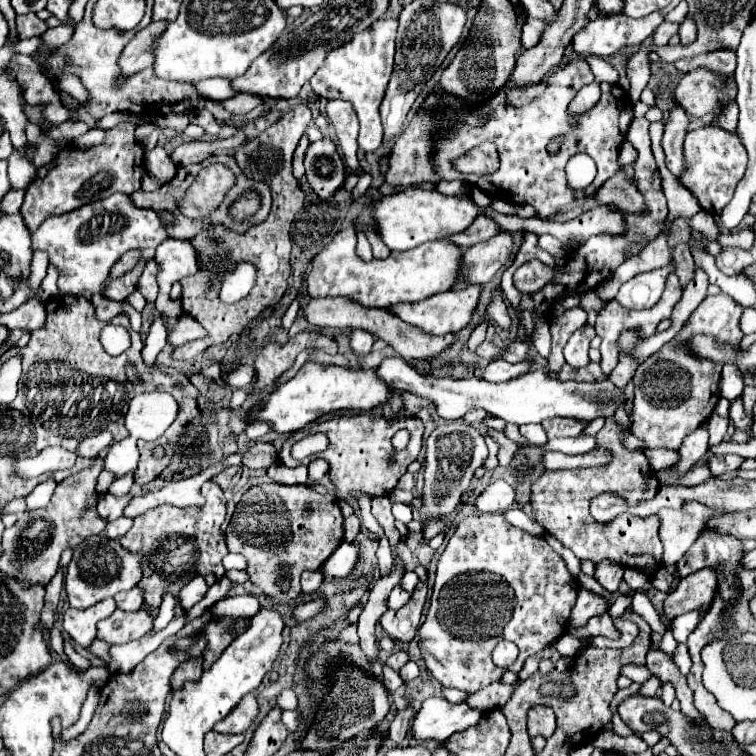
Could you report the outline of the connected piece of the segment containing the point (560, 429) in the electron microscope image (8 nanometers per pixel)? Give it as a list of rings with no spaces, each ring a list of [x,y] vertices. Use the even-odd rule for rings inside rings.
[[[554,418],[554,420],[544,420],[542,428],[546,430],[548,438],[558,438],[558,436],[574,436],[574,432],[582,432],[586,424],[570,418]]]

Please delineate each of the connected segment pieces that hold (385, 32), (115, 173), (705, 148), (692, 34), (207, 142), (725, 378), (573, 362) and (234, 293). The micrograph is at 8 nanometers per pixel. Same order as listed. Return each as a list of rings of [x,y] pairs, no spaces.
[[[382,18],[374,22],[374,28],[366,32],[358,32],[350,44],[338,48],[338,52],[328,52],[326,64],[318,68],[312,76],[312,88],[324,98],[340,98],[348,100],[360,120],[360,136],[358,144],[364,152],[374,152],[382,144],[382,122],[380,122],[380,104],[384,100],[384,92],[394,66],[394,48],[396,48],[396,18]]]
[[[120,122],[118,126],[106,130],[104,142],[98,146],[92,146],[88,150],[78,148],[62,148],[50,164],[42,166],[32,180],[32,184],[26,190],[26,198],[22,204],[22,216],[26,220],[26,226],[30,232],[36,232],[36,228],[42,224],[44,218],[52,214],[64,214],[74,208],[80,208],[82,204],[90,204],[94,200],[102,200],[106,196],[112,196],[114,192],[132,194],[140,190],[140,182],[144,176],[144,150],[134,140],[134,130],[138,124],[132,122]]]
[[[704,126],[686,134],[684,160],[686,172],[682,172],[680,182],[698,198],[700,206],[706,212],[720,214],[724,206],[732,200],[736,184],[746,172],[746,148],[742,148],[742,142],[736,134],[714,126]]]
[[[686,16],[686,20],[680,24],[680,42],[688,46],[694,40],[696,40],[696,24],[694,20],[690,20],[690,16]]]
[[[236,132],[234,136],[226,139],[204,138],[204,140],[192,140],[192,142],[182,142],[174,148],[170,158],[174,160],[176,166],[188,166],[188,164],[198,164],[204,162],[210,156],[216,156],[221,151],[232,152],[244,142],[244,134]]]
[[[726,366],[722,370],[722,380],[720,380],[720,392],[722,392],[722,398],[726,400],[736,400],[744,390],[744,382],[742,382],[742,376],[740,372],[734,368],[734,366]]]
[[[584,324],[582,328],[578,328],[568,344],[564,346],[564,358],[566,364],[570,364],[572,368],[580,368],[584,364],[588,364],[588,348],[590,348],[590,340],[594,338],[594,326]]]
[[[240,262],[234,272],[228,272],[224,276],[224,280],[221,282],[219,298],[224,302],[228,302],[228,304],[242,300],[252,290],[254,276],[256,276],[256,268],[250,266],[248,262]]]

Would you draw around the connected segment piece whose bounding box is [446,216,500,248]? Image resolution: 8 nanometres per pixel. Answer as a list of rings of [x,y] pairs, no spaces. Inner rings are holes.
[[[478,216],[478,220],[474,220],[474,224],[470,224],[470,228],[466,228],[466,232],[460,232],[458,236],[448,236],[446,240],[460,248],[468,248],[468,246],[488,240],[496,232],[500,232],[500,226],[494,220],[490,220],[486,216]]]

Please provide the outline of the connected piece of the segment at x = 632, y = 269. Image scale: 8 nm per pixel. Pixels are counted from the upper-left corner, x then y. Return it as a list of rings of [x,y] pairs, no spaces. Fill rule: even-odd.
[[[660,233],[660,236],[648,244],[648,248],[644,248],[644,252],[632,260],[626,260],[620,264],[618,270],[614,270],[610,274],[608,280],[602,282],[602,286],[596,288],[596,294],[602,300],[612,300],[618,292],[618,288],[628,282],[630,278],[634,278],[636,274],[642,272],[650,272],[654,268],[662,268],[666,264],[672,262],[670,250],[668,250],[667,237],[665,233]]]

